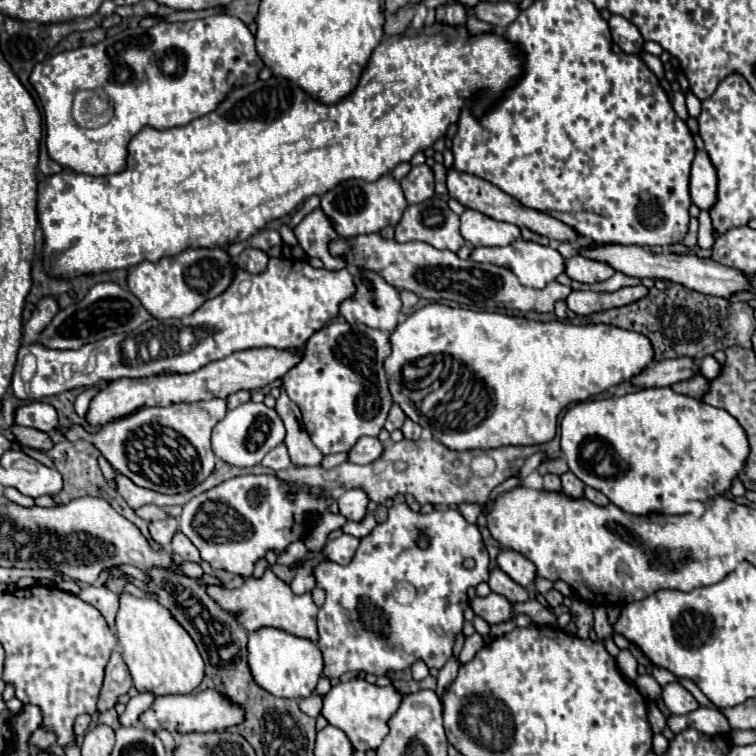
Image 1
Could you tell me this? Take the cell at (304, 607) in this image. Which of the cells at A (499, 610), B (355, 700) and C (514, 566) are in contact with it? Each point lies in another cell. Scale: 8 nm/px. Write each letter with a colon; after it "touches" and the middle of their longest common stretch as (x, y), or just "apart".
A: apart
B: apart
C: apart

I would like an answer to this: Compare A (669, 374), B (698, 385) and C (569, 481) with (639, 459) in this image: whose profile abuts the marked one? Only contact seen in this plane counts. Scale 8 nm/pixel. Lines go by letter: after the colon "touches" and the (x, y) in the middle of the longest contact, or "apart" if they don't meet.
A: touches (655, 386)
B: touches (685, 394)
C: touches (577, 477)

